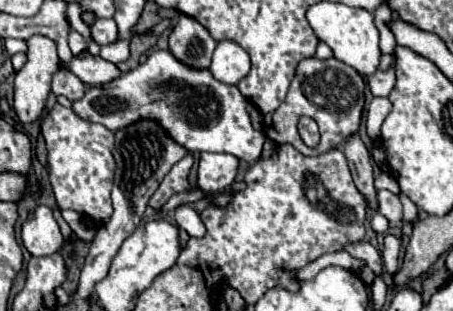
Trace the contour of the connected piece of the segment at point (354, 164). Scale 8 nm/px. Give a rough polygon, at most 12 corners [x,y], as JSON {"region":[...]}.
{"region":[[357,135],[345,141],[353,183],[369,209],[377,209],[377,189],[367,147]]}

